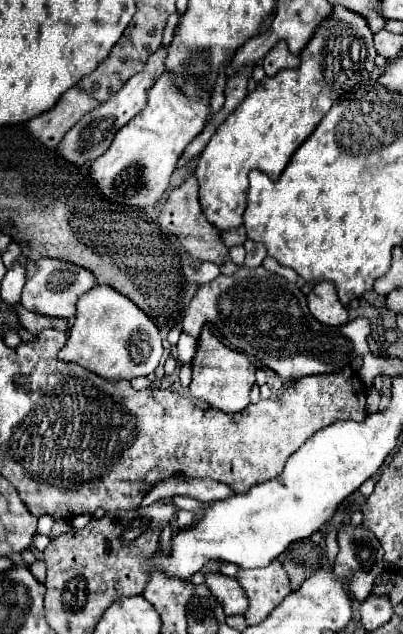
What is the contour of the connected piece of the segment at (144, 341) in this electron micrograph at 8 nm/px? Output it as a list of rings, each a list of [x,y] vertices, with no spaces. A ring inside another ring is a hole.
[[[95,285],[77,301],[75,323],[69,329],[65,347],[59,351],[59,361],[77,363],[95,375],[111,381],[135,379],[151,375],[163,355],[159,329],[151,319],[127,297],[107,285]]]

